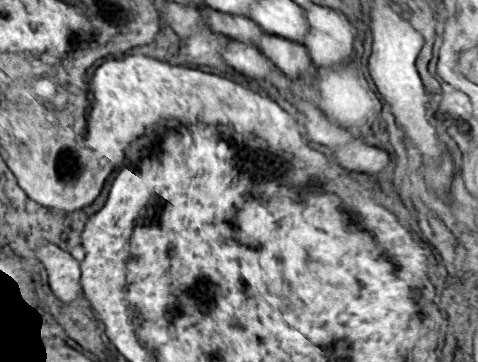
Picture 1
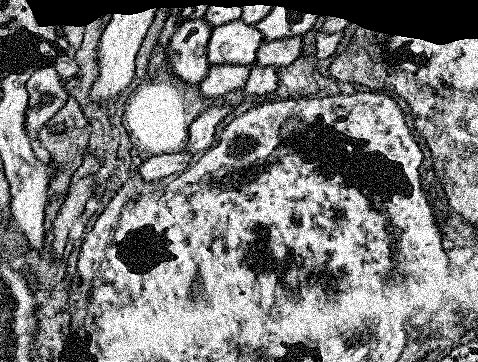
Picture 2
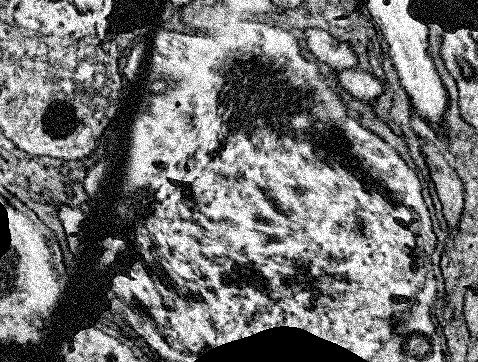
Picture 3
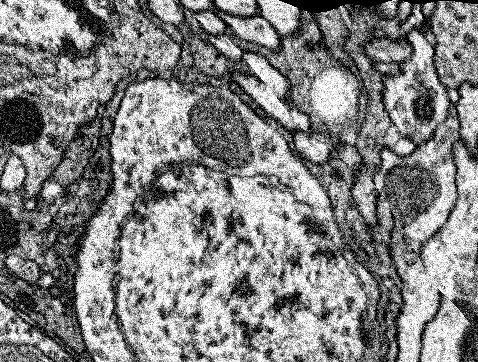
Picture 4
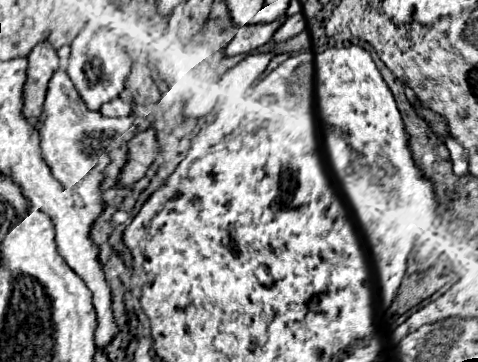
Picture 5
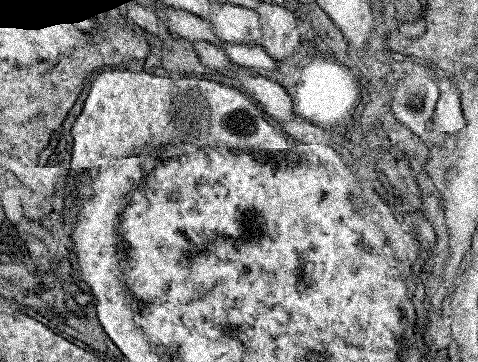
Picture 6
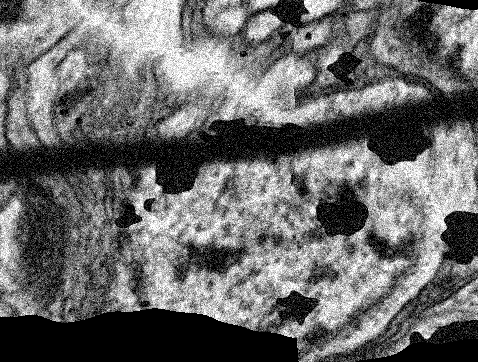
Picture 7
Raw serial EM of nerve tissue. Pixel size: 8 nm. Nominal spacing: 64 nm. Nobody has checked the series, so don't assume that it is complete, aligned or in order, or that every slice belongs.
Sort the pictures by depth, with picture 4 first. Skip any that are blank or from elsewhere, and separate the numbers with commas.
4, 5, 6, 2, 7, 1, 3

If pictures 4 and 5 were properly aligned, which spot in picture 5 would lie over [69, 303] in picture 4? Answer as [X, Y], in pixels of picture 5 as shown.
[410, 263]

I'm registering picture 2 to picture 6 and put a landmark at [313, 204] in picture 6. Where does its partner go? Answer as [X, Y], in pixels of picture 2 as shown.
[203, 222]

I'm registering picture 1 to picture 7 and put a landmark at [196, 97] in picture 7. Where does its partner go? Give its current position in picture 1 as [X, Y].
[338, 136]

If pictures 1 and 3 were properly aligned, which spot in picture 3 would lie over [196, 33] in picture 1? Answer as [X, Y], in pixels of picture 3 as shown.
[189, 0]

